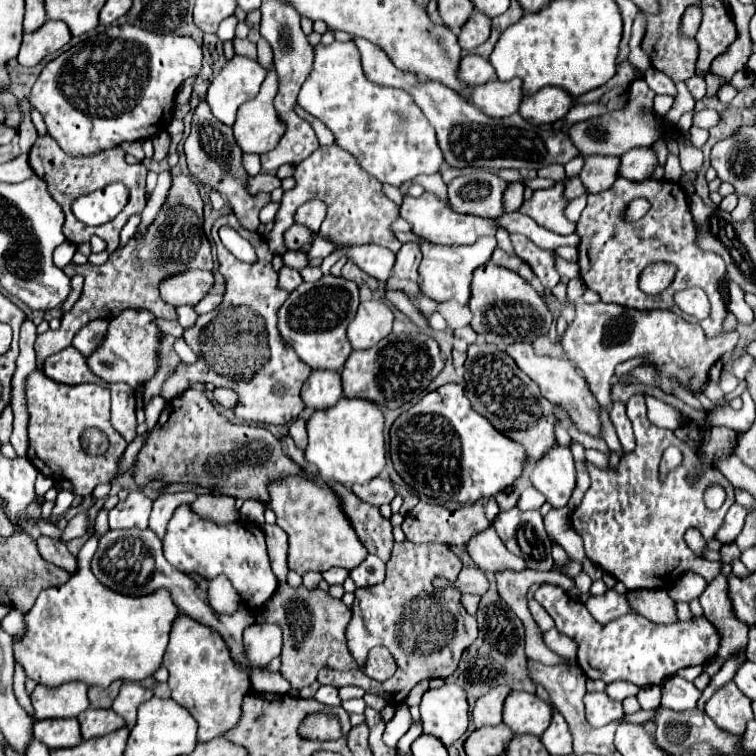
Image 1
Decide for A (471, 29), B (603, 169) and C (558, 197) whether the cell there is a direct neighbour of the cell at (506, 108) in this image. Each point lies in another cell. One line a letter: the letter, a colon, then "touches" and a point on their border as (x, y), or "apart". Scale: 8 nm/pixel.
A: apart
B: apart
C: apart

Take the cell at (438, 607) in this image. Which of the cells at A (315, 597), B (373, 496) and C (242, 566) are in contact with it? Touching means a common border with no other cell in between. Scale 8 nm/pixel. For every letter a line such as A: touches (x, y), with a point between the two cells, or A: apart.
A: touches (348, 650)
B: apart
C: apart

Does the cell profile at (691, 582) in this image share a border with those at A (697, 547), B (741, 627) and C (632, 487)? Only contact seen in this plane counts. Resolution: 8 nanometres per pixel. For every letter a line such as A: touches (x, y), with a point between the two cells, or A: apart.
A: apart
B: touches (703, 590)
C: touches (687, 572)

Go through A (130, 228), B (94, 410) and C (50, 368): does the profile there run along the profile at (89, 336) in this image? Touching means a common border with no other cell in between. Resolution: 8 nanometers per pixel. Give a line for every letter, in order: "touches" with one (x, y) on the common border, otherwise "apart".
A: apart
B: apart
C: touches (79, 351)

